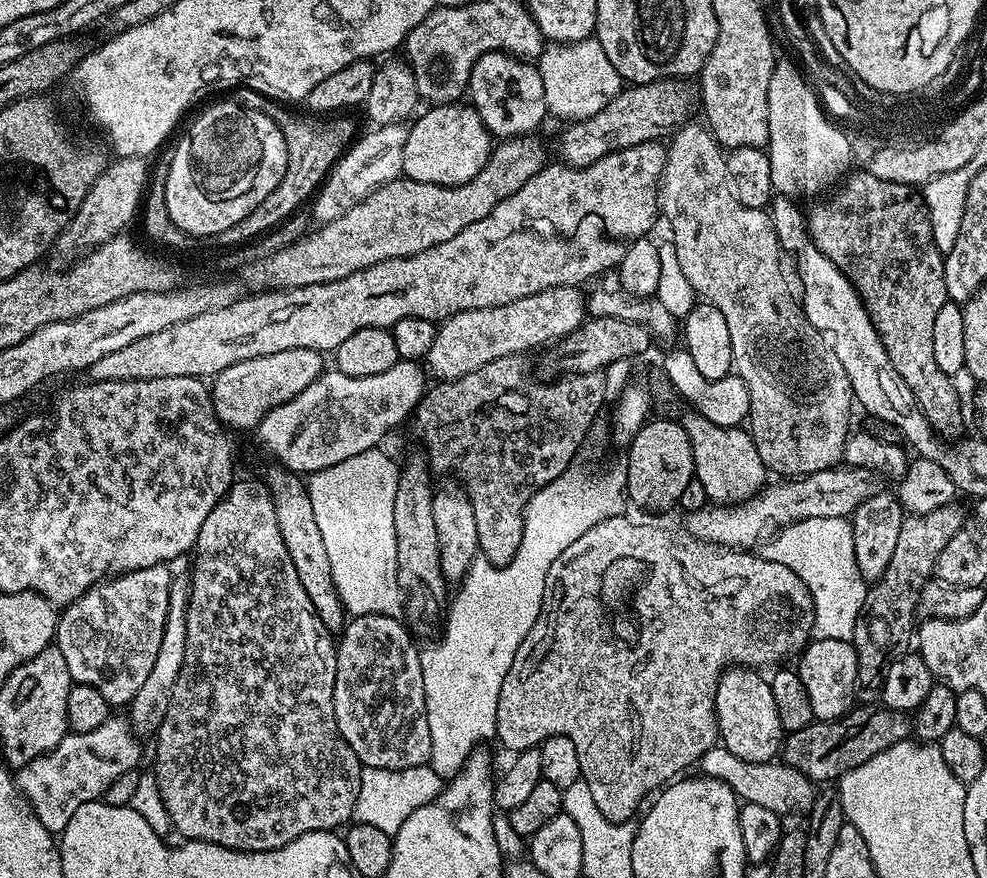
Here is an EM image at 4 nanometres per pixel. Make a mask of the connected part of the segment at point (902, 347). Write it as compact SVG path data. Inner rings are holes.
M865 170L856 171L827 197L829 200L825 204L807 213L808 232L814 246L818 246L834 266L844 269L844 275L860 293L864 309L882 338L882 346L886 346L886 354L890 362L894 362L894 370L898 370L902 382L910 386L910 394L914 394L922 414L926 414L926 422L930 422L941 440L955 442L965 435L964 404L956 389L957 381L947 376L934 358L934 321L938 310L950 300L948 280L944 277L945 253L934 242L928 208L924 205L923 195L913 185L884 181Z

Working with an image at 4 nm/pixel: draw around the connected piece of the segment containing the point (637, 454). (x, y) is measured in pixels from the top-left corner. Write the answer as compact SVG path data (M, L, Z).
M649 419L629 441L626 471L626 495L629 503L648 512L664 512L680 501L686 486L695 477L693 451L689 435L679 421Z

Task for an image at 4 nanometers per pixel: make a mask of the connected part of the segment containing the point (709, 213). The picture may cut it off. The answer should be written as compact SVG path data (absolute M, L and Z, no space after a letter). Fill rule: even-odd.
M685 123L671 133L672 145L670 143L667 145L664 157L664 173L660 176L660 212L663 219L664 216L668 219L668 228L672 231L670 240L677 248L678 264L687 281L690 282L690 286L693 287L695 295L703 303L713 304L718 310L718 314L722 314L722 318L726 318L726 326L730 330L732 366L735 375L740 376L742 382L746 382L746 390L750 390L750 410L746 421L747 431L751 432L754 446L769 473L781 472L781 477L799 478L814 474L818 470L835 468L844 459L844 443L847 442L850 435L848 419L852 416L852 408L854 409L850 378L846 378L846 370L842 370L842 362L838 362L838 358L832 353L828 343L820 336L820 332L814 330L814 326L810 326L810 322L804 317L803 310L800 309L793 289L789 288L788 283L782 278L780 247L774 234L771 215L763 208L747 208L742 206L742 202L738 202L738 198L730 186L730 174L726 174L725 153L703 123L692 123Z

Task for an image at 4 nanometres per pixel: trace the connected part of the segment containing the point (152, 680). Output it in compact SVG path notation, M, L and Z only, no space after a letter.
M173 579L168 591L168 617L162 630L162 646L158 646L158 658L154 661L154 667L150 670L142 690L134 694L130 705L130 723L137 737L145 738L144 736L151 737L155 734L170 706L170 694L174 690L174 682L178 682L178 670L182 670L182 658L186 654L186 610L191 593L192 585L187 579Z

